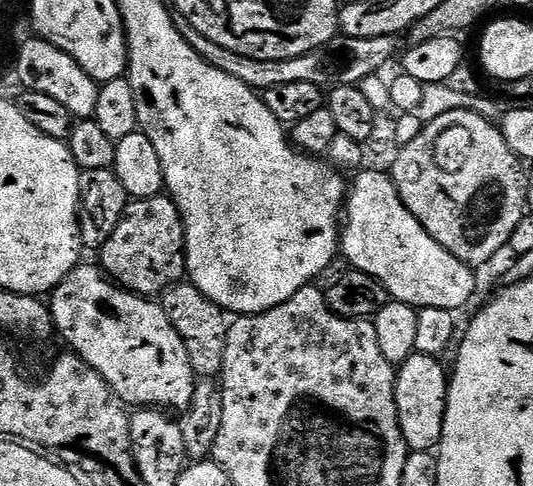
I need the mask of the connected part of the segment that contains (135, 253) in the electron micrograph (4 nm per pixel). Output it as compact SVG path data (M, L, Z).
M168 194L143 198L142 200L130 199L125 208L119 226L107 238L107 242L99 249L99 267L106 276L115 284L120 284L128 292L137 296L157 298L165 293L174 284L180 284L186 279L185 270L185 227L183 218L175 206L175 202Z

